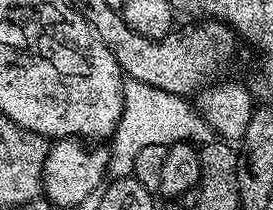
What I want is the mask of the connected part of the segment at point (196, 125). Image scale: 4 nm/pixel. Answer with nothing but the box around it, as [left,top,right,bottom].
[106,78,215,180]

